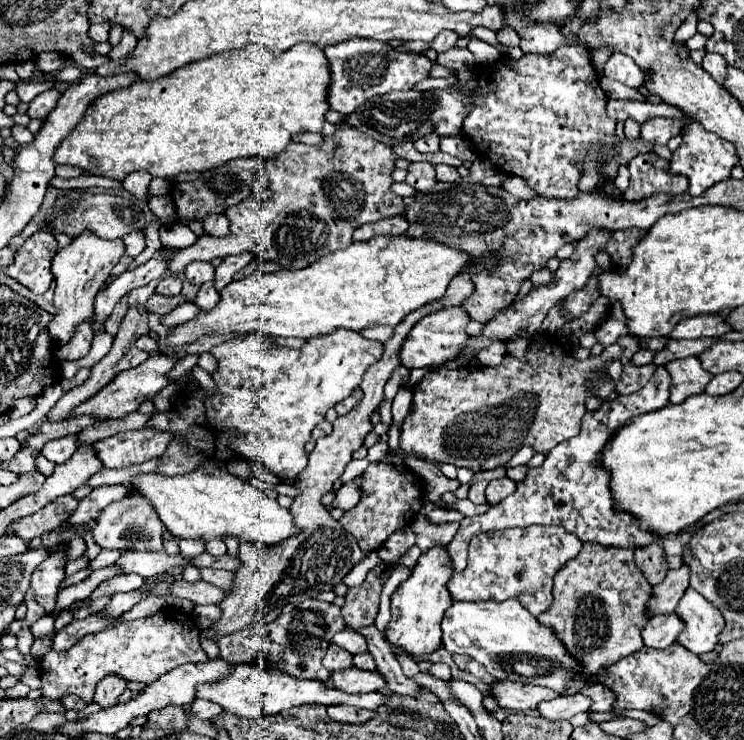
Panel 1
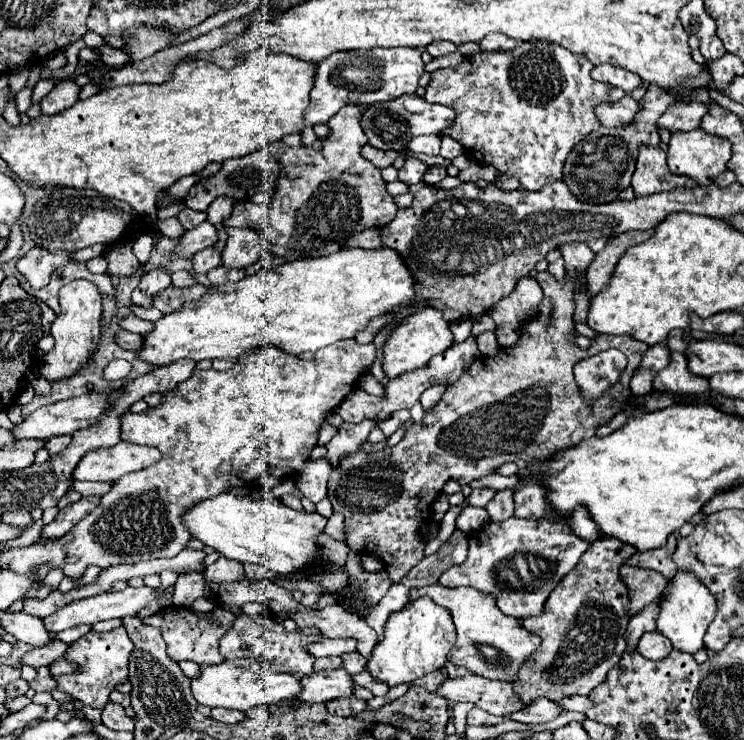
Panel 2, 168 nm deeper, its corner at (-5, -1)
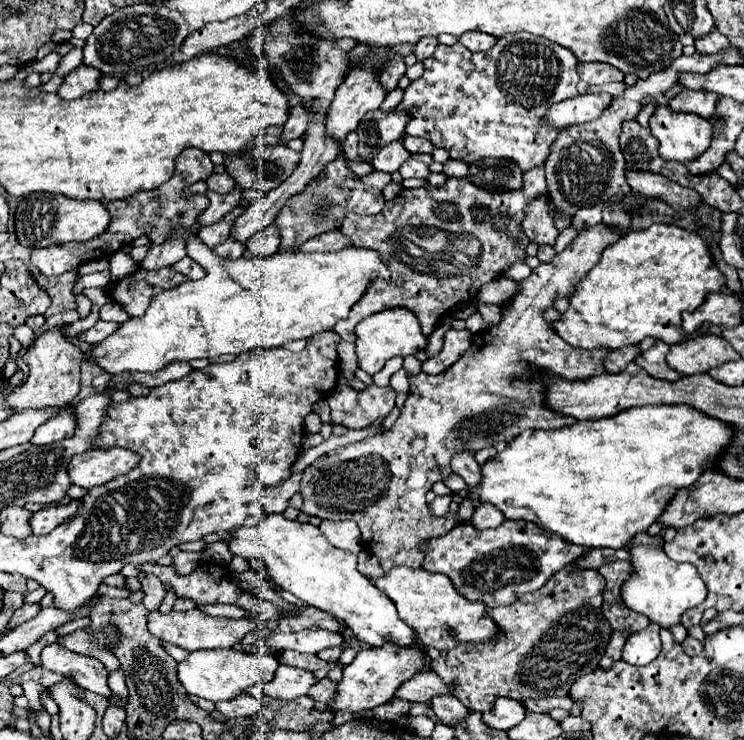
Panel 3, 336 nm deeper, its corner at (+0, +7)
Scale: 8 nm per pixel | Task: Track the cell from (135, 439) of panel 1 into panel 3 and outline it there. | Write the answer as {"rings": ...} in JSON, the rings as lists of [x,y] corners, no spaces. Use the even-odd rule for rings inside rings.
{"rings":[[[93,448],[69,462],[69,478],[73,484],[91,490],[109,480],[133,470],[139,464],[139,454],[129,448]]]}

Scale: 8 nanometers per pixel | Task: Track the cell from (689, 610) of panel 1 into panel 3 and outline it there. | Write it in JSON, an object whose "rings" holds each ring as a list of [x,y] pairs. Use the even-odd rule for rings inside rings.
{"rings":[[[633,546],[631,548],[631,564],[635,574],[623,584],[623,602],[637,614],[647,616],[651,622],[659,624],[661,628],[671,628],[681,624],[681,616],[701,604],[707,598],[707,588],[699,578],[693,564],[681,564],[671,560],[663,548],[655,546]]]}

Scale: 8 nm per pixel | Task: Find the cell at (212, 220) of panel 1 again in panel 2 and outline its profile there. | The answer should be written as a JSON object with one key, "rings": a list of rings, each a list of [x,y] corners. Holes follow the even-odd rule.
{"rings":[[[220,196],[220,198],[216,198],[216,200],[210,204],[210,208],[206,210],[206,212],[208,212],[208,220],[210,220],[212,224],[222,224],[224,220],[230,218],[232,208],[234,208],[234,198]]]}

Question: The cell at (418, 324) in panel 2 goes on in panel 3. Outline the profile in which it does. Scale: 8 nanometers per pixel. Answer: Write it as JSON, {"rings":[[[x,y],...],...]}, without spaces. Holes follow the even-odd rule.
{"rings":[[[389,308],[383,310],[379,314],[371,314],[369,318],[361,320],[355,328],[357,334],[357,358],[359,358],[359,368],[365,370],[367,374],[375,374],[379,372],[385,362],[393,356],[409,356],[409,354],[417,354],[419,350],[423,350],[427,346],[427,338],[423,336],[419,318],[407,310],[407,308]]]}

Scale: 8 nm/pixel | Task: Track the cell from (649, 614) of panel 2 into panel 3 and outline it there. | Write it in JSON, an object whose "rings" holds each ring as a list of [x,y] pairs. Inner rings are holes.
{"rings":[[[613,632],[611,642],[607,644],[605,654],[603,654],[601,662],[599,662],[599,668],[609,668],[615,660],[621,658],[621,654],[623,654],[623,644],[627,642],[627,638],[629,638],[627,632]]]}

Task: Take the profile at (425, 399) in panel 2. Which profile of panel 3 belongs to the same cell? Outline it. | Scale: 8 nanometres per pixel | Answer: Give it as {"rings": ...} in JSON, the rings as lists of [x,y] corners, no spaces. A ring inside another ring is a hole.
{"rings":[[[467,328],[465,330],[449,330],[445,334],[443,350],[435,358],[429,358],[423,362],[423,372],[441,374],[451,364],[455,364],[459,360],[459,356],[463,356],[463,352],[467,352],[469,346],[471,346],[471,332],[467,332]]]}

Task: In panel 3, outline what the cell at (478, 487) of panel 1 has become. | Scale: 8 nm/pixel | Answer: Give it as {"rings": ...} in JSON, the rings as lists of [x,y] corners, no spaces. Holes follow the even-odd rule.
{"rings":[[[461,452],[461,454],[453,456],[451,468],[453,468],[455,474],[465,478],[467,488],[477,488],[477,484],[481,484],[481,480],[483,480],[481,466],[475,462],[473,454],[469,454],[469,452]]]}

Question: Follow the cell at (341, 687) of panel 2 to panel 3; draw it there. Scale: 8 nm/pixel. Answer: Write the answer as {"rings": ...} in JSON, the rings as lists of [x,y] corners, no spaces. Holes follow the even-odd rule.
{"rings":[[[283,664],[277,668],[271,684],[257,684],[257,686],[249,688],[247,692],[253,696],[267,694],[267,696],[273,696],[279,700],[295,700],[299,696],[309,694],[311,686],[317,682],[319,682],[319,678],[313,672]]]}

